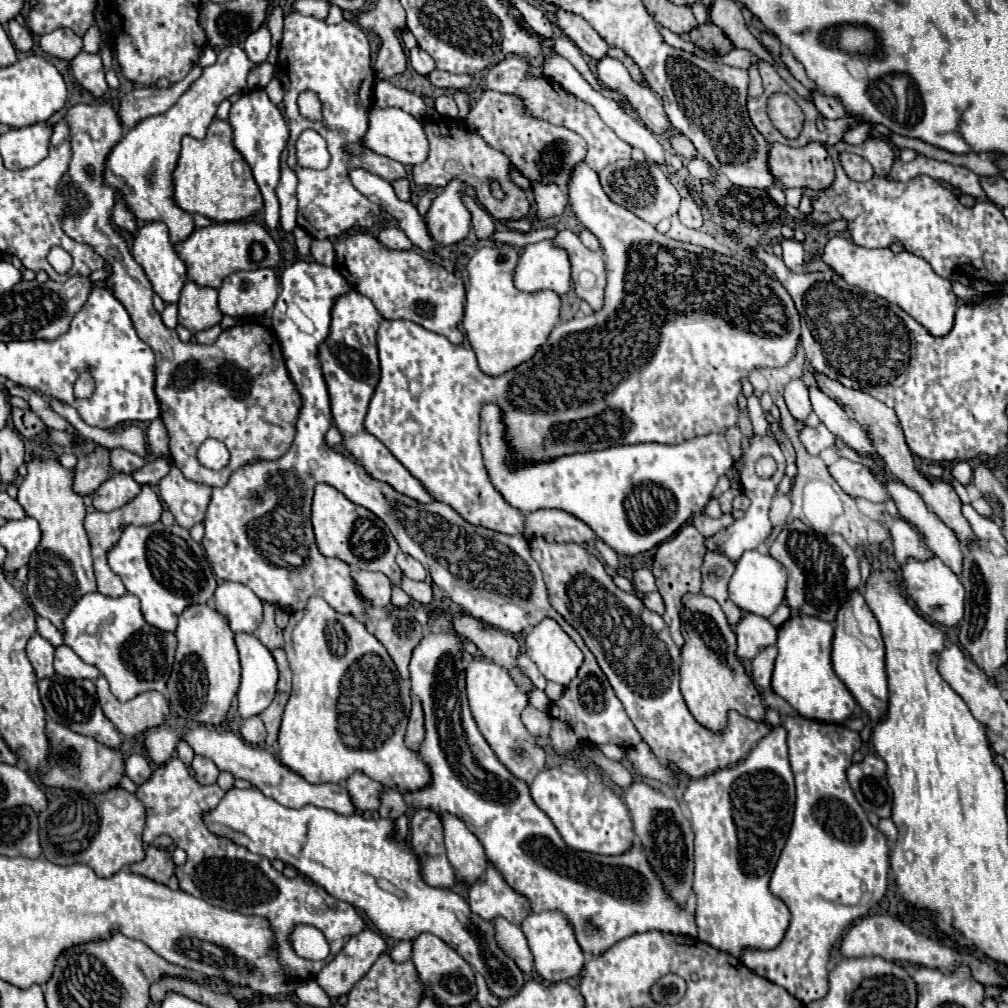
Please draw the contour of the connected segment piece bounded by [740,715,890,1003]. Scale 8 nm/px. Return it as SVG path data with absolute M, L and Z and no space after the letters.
M802 715L786 717L784 727L788 731L788 749L790 749L790 767L796 779L796 809L790 835L786 839L784 851L776 863L776 869L770 879L770 891L780 897L792 913L788 931L782 943L774 949L744 949L740 961L760 977L784 987L802 1003L822 999L828 993L828 955L830 947L840 939L844 929L858 917L862 917L870 907L874 907L888 885L888 845L886 837L870 825L864 809L856 801L848 779L846 767L852 761L854 751L860 745L860 735L842 725L816 723Z

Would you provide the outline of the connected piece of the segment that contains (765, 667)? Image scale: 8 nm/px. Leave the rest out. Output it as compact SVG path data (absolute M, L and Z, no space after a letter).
M770 645L764 651L760 651L760 655L756 655L756 659L752 661L752 679L758 687L770 689L770 677L772 677L776 653L778 653L776 647Z

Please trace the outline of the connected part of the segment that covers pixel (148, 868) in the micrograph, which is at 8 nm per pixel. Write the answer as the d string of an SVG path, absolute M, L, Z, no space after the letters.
M150 845L146 857L140 863L130 865L130 871L136 875L144 875L156 883L168 883L174 873L174 863L168 851L160 851L156 845Z

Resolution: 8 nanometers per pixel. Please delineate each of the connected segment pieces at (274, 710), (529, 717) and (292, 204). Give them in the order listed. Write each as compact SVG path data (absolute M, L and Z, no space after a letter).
M276 693L274 701L270 703L268 709L264 709L260 713L260 719L264 721L266 725L266 731L268 731L268 737L266 737L266 745L276 745L276 739L278 739L278 729L280 729L280 719L282 719L282 713L284 713L284 707L288 703L288 695L286 693Z
M528 705L522 713L522 721L534 737L538 737L538 739L548 737L548 731L550 731L550 715L548 713L538 711L532 705Z
M282 169L282 177L276 189L280 201L280 227L284 231L292 231L296 227L296 175L292 169Z

